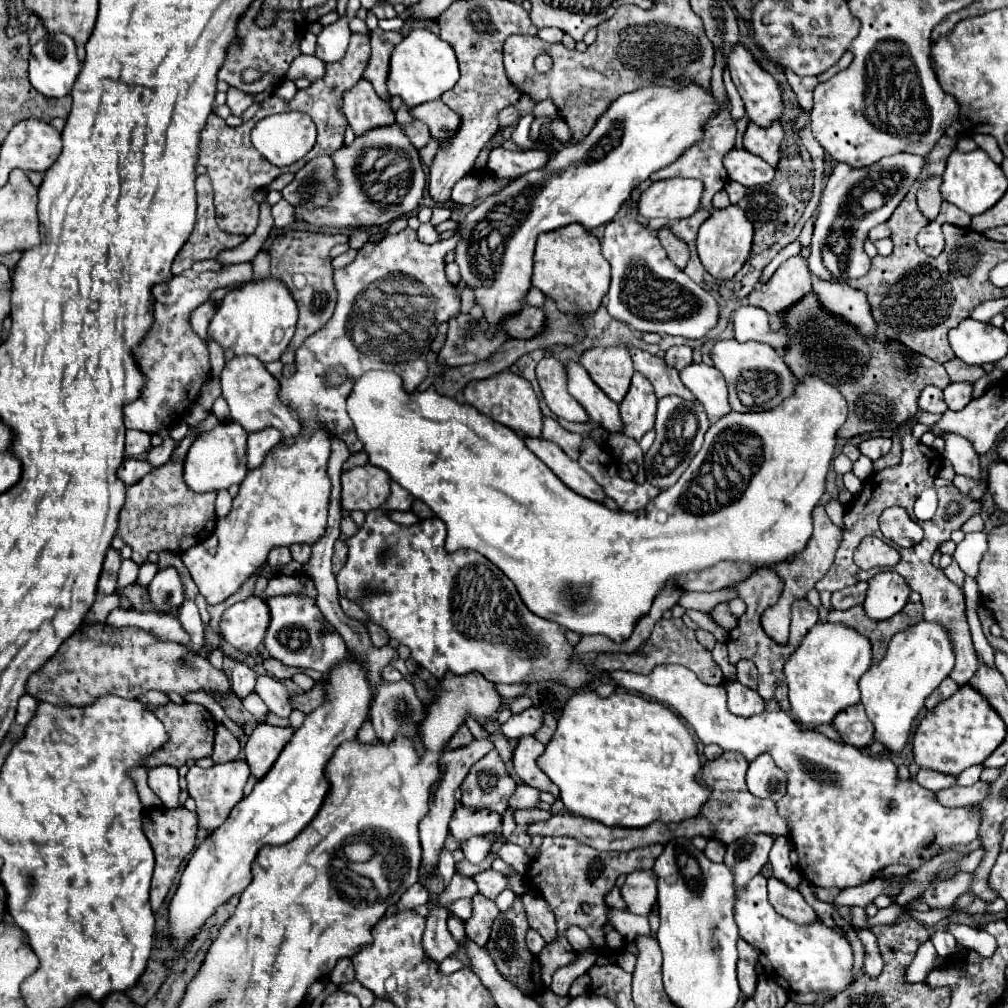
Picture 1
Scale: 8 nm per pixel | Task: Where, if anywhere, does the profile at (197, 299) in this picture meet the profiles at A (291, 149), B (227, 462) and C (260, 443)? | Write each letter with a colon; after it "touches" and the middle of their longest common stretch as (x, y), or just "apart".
A: apart
B: apart
C: apart

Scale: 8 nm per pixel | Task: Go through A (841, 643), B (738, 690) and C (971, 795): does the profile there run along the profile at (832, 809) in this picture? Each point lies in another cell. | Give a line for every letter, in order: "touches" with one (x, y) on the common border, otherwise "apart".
A: touches (803, 727)
B: touches (732, 712)
C: touches (950, 807)

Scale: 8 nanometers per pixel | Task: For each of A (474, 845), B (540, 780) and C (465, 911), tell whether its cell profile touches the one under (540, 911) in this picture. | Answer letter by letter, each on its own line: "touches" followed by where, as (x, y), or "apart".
A: apart
B: apart
C: apart

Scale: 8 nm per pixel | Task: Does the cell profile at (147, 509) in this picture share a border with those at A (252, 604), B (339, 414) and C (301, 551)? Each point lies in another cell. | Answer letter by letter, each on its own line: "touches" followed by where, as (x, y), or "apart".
A: apart
B: touches (190, 547)
C: apart

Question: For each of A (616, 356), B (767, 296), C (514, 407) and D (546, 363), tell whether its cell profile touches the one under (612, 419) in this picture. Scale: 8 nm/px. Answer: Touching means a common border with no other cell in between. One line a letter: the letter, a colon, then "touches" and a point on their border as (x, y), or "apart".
A: touches (597, 384)
B: apart
C: apart
D: touches (574, 396)

